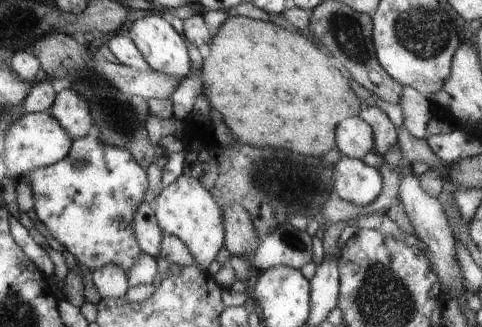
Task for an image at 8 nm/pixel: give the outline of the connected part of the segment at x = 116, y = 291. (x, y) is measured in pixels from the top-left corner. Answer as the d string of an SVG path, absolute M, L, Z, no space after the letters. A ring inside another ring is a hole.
M104 265L92 272L94 287L101 298L118 299L125 297L128 291L128 271L118 265Z

